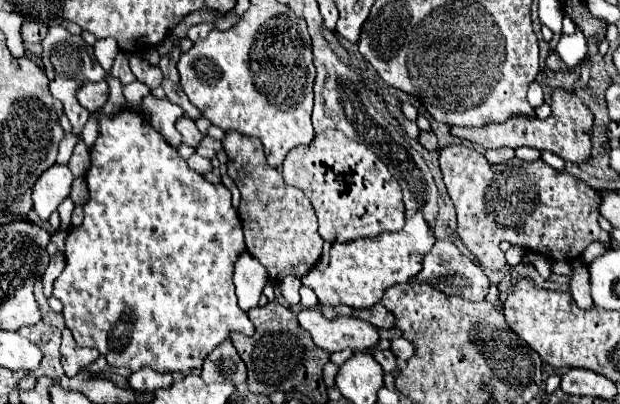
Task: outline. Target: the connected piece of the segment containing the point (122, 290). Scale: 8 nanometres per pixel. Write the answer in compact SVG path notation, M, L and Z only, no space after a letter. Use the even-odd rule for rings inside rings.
M101 111L95 113L99 117L99 137L95 145L91 147L91 167L85 175L87 187L89 187L89 201L83 205L85 219L79 227L71 227L65 239L65 269L53 283L53 295L63 303L63 317L65 325L73 333L79 347L93 347L97 349L109 365L113 367L127 367L131 371L139 371L141 367L151 367L159 373L189 373L193 369L203 367L203 361L207 355L221 345L225 339L229 339L231 333L243 333L253 335L255 325L249 321L247 313L237 305L235 285L233 285L233 273L235 263L239 255L243 255L245 249L245 237L241 227L241 217L237 209L231 203L231 193L223 185L215 185L205 181L199 173L191 171L185 163L185 159L179 157L179 153L157 133L149 121L145 121L143 115L137 115L133 111L119 111L113 117L105 117Z

